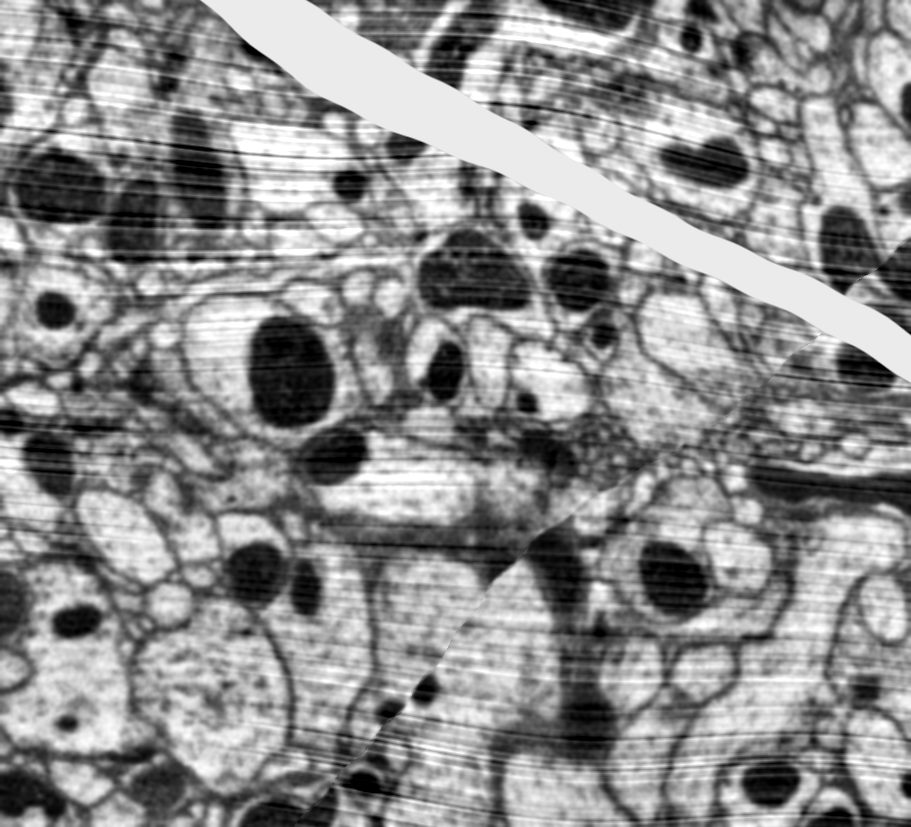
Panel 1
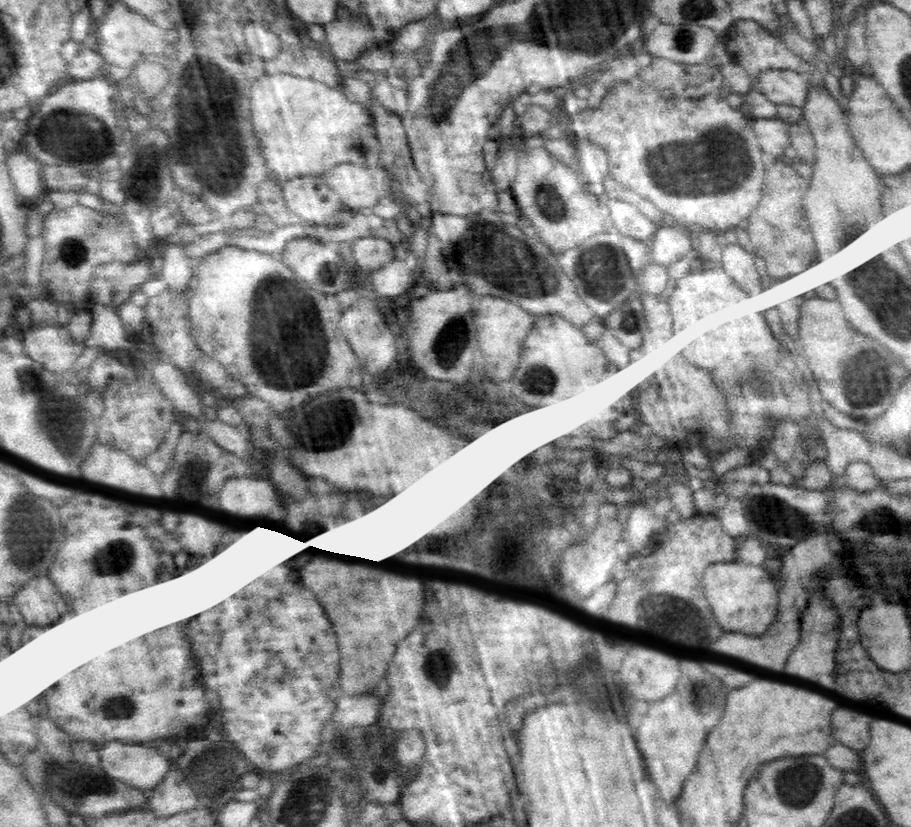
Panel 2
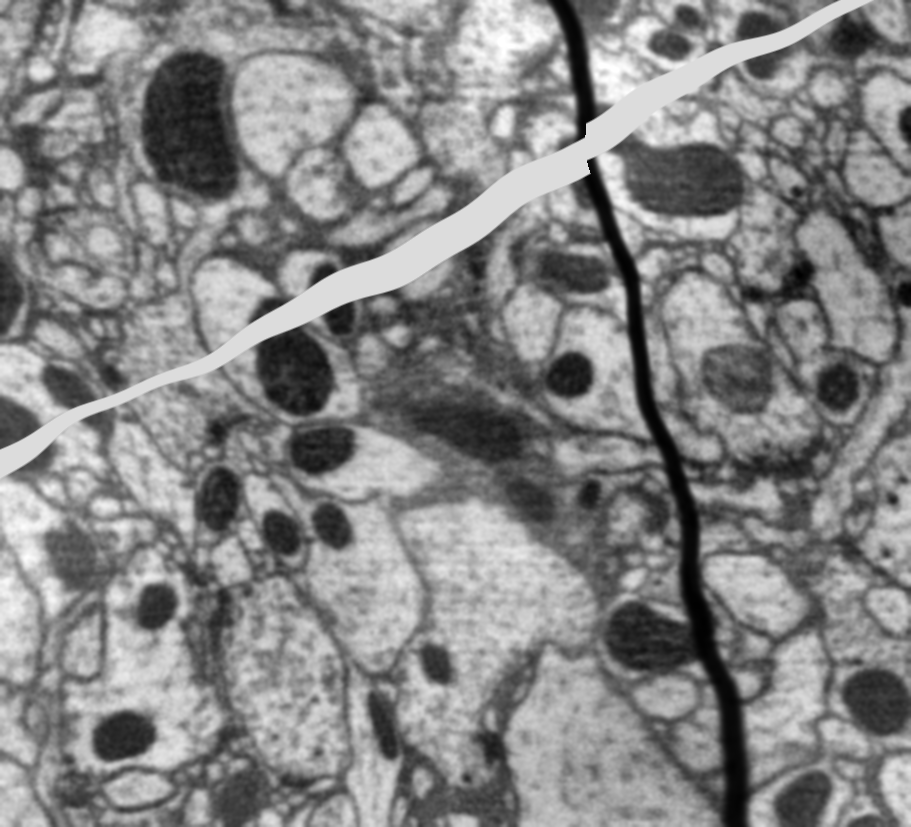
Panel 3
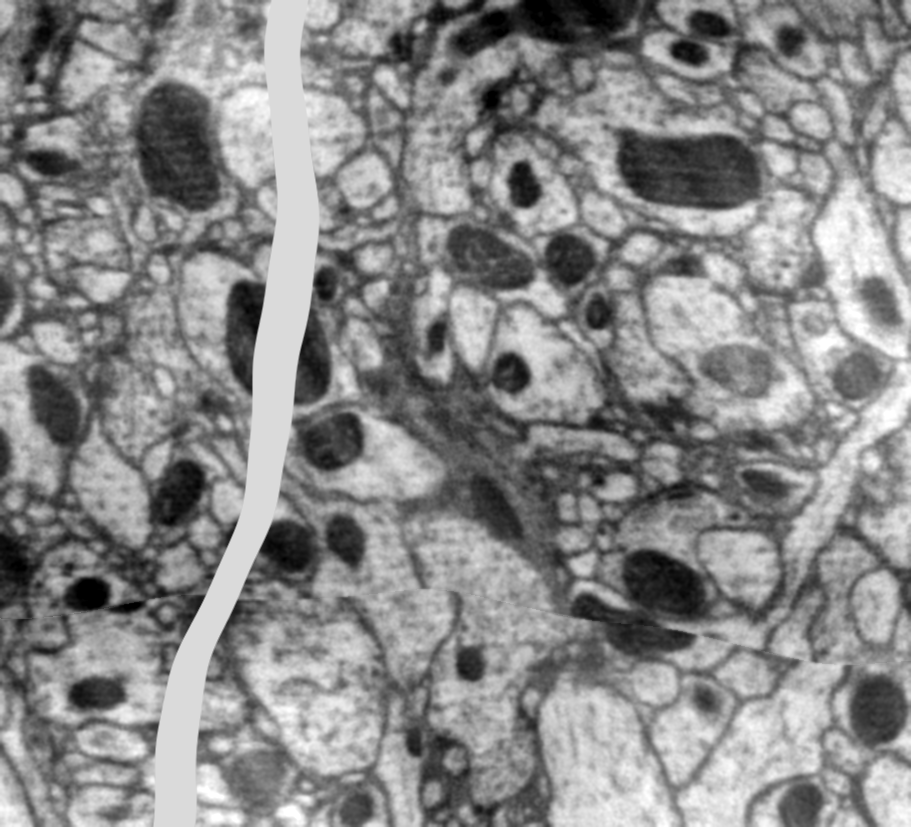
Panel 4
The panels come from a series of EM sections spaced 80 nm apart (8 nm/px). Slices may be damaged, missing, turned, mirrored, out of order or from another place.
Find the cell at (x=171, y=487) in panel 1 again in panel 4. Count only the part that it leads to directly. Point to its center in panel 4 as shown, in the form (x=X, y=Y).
(x=204, y=533)

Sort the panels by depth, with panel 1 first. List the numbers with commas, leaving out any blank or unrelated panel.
1, 2, 4, 3

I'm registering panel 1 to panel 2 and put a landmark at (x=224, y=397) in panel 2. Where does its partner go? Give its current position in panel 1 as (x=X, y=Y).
(x=218, y=436)

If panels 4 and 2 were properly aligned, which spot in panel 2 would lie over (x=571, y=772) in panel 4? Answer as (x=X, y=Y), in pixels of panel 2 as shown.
(x=553, y=790)

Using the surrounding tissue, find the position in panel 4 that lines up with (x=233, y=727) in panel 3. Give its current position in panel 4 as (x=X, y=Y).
(x=254, y=711)

